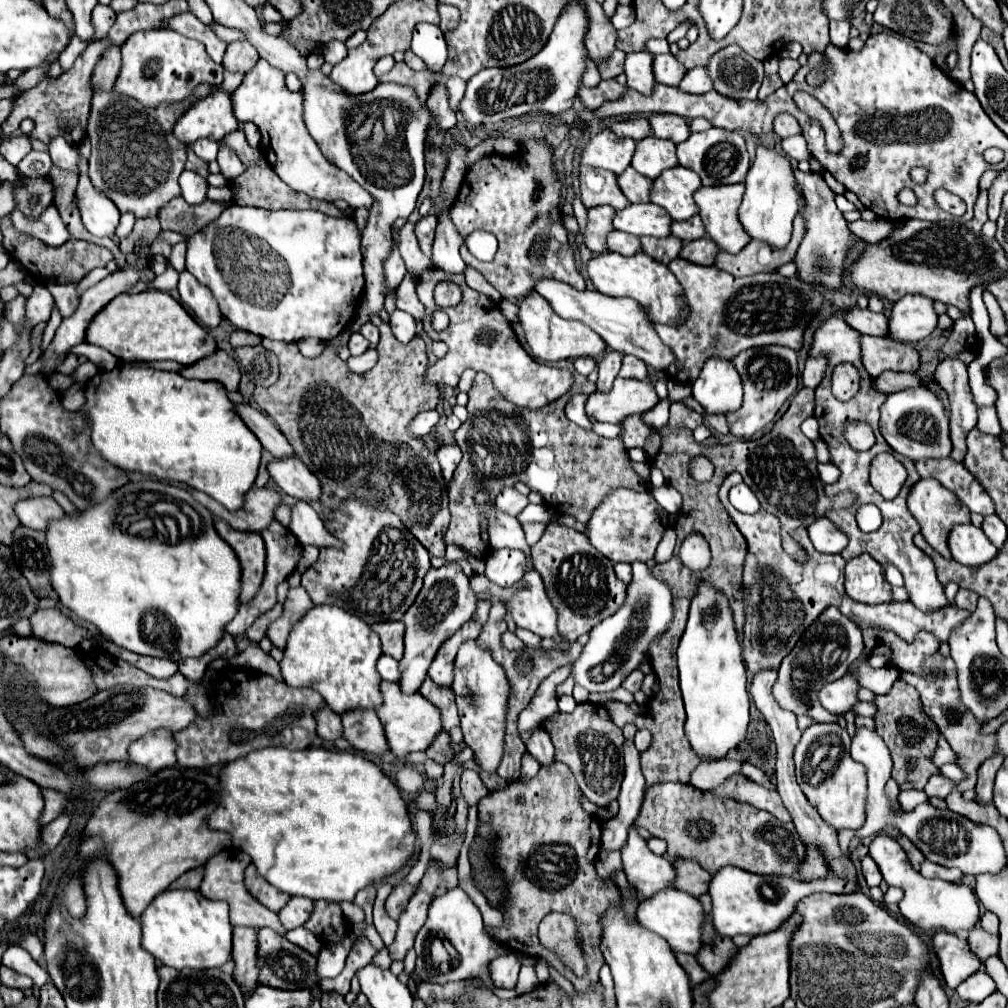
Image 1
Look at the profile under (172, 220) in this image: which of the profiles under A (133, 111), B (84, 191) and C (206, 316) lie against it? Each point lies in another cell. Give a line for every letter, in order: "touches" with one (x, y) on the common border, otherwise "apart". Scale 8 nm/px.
A: touches (166, 203)
B: apart
C: apart

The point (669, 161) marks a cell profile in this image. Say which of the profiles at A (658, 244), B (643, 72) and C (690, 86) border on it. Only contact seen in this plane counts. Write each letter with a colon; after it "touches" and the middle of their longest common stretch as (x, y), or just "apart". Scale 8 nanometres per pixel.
A: apart
B: apart
C: apart

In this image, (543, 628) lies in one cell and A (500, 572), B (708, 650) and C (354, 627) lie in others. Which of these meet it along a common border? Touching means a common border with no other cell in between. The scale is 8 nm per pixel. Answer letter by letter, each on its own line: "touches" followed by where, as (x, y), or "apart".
A: touches (506, 587)
B: apart
C: apart

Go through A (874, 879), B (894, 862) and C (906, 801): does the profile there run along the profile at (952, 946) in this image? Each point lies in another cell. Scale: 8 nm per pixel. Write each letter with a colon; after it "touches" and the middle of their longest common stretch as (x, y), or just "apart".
A: apart
B: touches (949, 933)
C: apart

